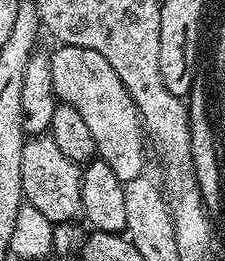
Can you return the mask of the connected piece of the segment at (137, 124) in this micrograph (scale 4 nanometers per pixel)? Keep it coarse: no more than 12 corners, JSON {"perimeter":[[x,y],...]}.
{"perimeter":[[55,46],[50,84],[122,183],[146,168],[142,116],[96,49]]}

